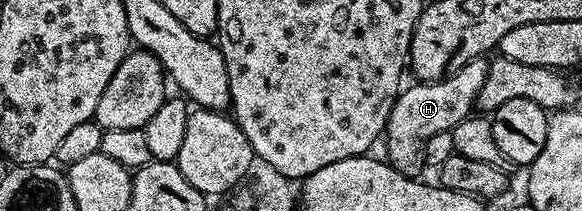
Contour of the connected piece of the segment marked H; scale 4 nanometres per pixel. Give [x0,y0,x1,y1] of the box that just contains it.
[383,58,486,178]

